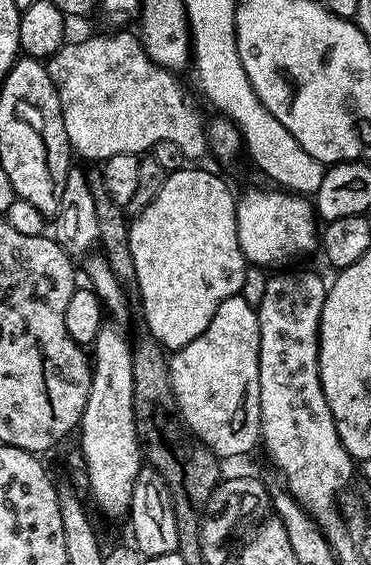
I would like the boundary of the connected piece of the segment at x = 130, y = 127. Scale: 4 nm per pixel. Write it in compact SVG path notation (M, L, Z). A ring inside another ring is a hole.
M114 30L111 36L90 36L87 40L78 40L63 44L61 50L56 55L50 57L48 67L50 69L50 77L58 91L60 98L60 106L64 114L64 130L68 130L68 142L71 149L75 153L78 152L86 160L98 160L104 162L108 158L112 158L116 154L146 154L156 146L156 142L176 142L176 146L180 146L180 150L184 150L187 161L198 162L202 155L207 155L208 145L206 142L207 125L202 124L202 116L196 109L190 105L190 100L186 97L186 92L182 89L182 84L177 80L175 73L169 68L161 68L156 62L152 62L152 58L148 58L148 54L142 48L142 41L137 35L134 36L130 30Z

